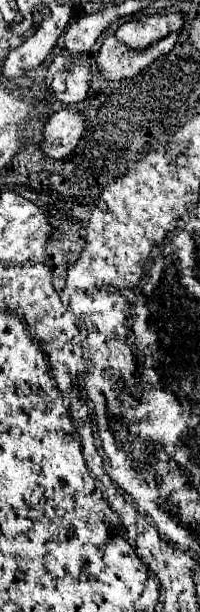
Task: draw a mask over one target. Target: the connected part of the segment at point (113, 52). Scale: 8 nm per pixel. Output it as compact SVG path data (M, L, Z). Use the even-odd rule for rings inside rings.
M109 34L103 40L103 46L97 56L97 70L101 70L101 74L105 74L111 80L129 78L135 76L155 58L169 54L171 46L175 46L173 34L161 38L159 42L155 42L155 46L149 46L147 50L131 50L129 46L123 46L123 42L117 42L113 34Z

